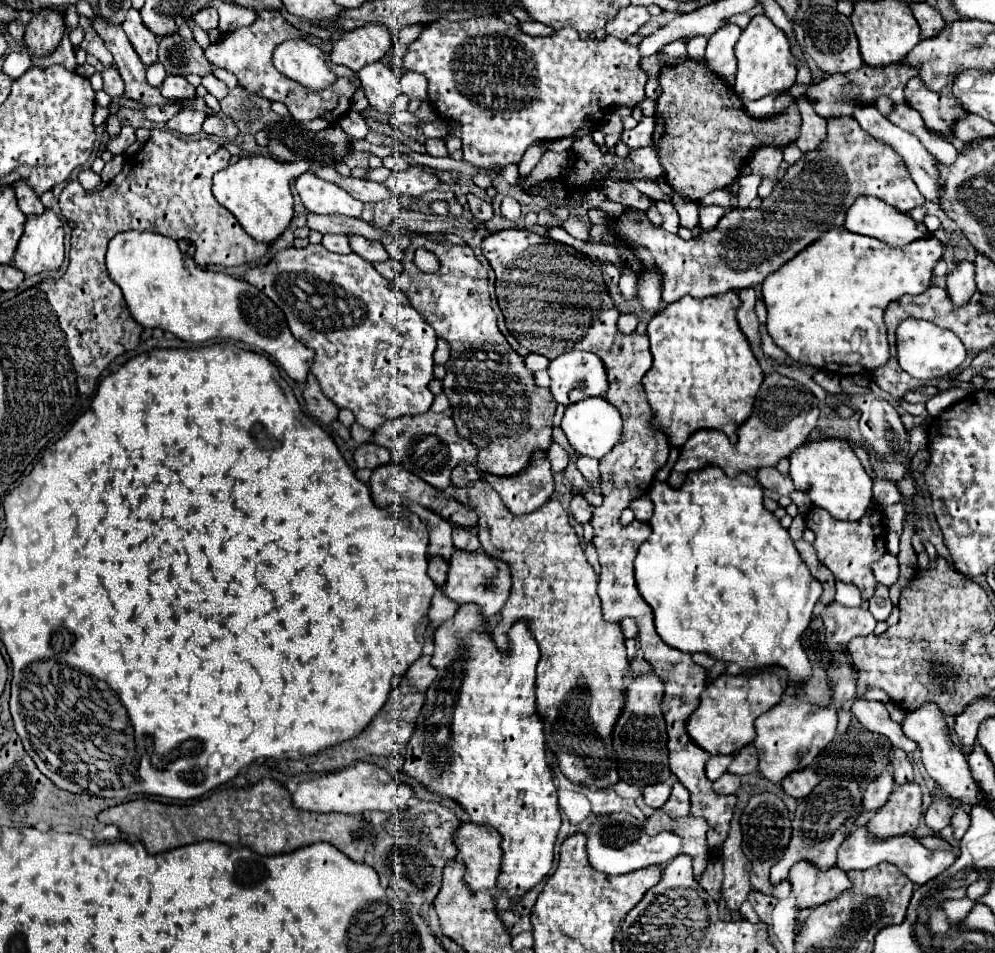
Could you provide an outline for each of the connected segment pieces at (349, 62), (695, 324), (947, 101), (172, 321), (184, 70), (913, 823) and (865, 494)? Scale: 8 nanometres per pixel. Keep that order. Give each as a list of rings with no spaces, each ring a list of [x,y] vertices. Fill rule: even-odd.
[[[365,24],[361,28],[343,32],[339,40],[333,42],[331,60],[343,64],[353,72],[359,72],[365,64],[377,62],[391,48],[391,32],[383,24]]]
[[[735,290],[717,294],[717,296],[707,296],[701,300],[685,296],[683,300],[677,300],[665,306],[663,310],[659,310],[653,316],[653,320],[647,324],[653,366],[645,374],[643,384],[655,414],[653,426],[669,434],[671,436],[669,442],[675,446],[681,446],[693,434],[693,430],[697,432],[701,428],[717,428],[725,432],[735,444],[737,428],[751,416],[755,394],[763,382],[763,372],[749,348],[749,342],[745,340],[745,334],[737,324],[735,314],[739,306],[741,306],[741,300]]]
[[[917,76],[907,82],[905,100],[911,108],[921,112],[927,128],[943,132],[945,136],[951,136],[953,120],[957,120],[957,116],[965,116],[965,110],[959,106],[957,98],[929,92],[929,88],[925,88]]]
[[[121,232],[109,242],[107,272],[121,288],[131,316],[143,328],[161,328],[185,342],[205,342],[209,338],[241,340],[273,356],[295,382],[305,382],[313,350],[293,338],[277,304],[241,278],[199,268],[193,256],[179,250],[177,240],[157,232]]]
[[[169,34],[159,40],[159,62],[169,74],[199,74],[211,72],[207,58],[197,42],[185,42],[179,34]]]
[[[917,782],[897,786],[887,804],[881,806],[869,820],[869,830],[875,836],[895,836],[915,832],[921,818],[921,788]]]
[[[827,438],[807,442],[797,448],[791,456],[791,480],[797,490],[805,490],[813,504],[829,510],[837,520],[859,520],[873,500],[871,478],[861,466],[851,444],[841,438]]]

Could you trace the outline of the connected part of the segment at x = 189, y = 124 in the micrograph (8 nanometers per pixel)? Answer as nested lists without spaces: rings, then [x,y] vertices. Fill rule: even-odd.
[[[183,108],[181,112],[177,112],[169,122],[169,130],[181,132],[181,134],[197,134],[201,130],[203,120],[207,118],[205,112],[199,110],[191,110],[191,108]]]

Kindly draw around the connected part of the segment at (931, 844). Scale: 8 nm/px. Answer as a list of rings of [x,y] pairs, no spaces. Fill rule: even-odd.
[[[921,836],[917,838],[917,842],[921,842],[925,848],[931,848],[931,850],[941,850],[941,848],[951,848],[949,842],[941,840],[939,836]]]

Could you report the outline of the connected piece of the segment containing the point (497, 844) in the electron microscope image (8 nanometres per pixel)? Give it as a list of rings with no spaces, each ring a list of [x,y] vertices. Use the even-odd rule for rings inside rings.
[[[465,822],[457,830],[457,846],[467,866],[465,882],[469,888],[495,892],[503,858],[499,832],[491,826]]]

